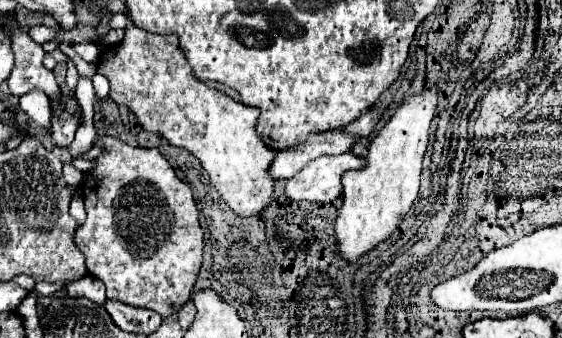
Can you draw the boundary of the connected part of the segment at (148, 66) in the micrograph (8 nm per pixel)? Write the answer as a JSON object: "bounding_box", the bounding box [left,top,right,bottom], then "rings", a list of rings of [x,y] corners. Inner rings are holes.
{"bounding_box":[98,22,274,216],"rings":[[[128,22],[124,38],[114,46],[102,48],[98,60],[98,74],[110,80],[110,100],[118,106],[126,106],[138,118],[140,126],[146,132],[164,136],[172,146],[184,148],[194,154],[200,160],[202,168],[208,172],[210,182],[218,190],[222,200],[240,216],[256,216],[272,200],[274,178],[268,176],[268,166],[274,158],[274,152],[260,142],[254,130],[260,110],[244,106],[242,102],[232,100],[224,92],[210,88],[204,80],[196,78],[176,36],[150,34]]]}

